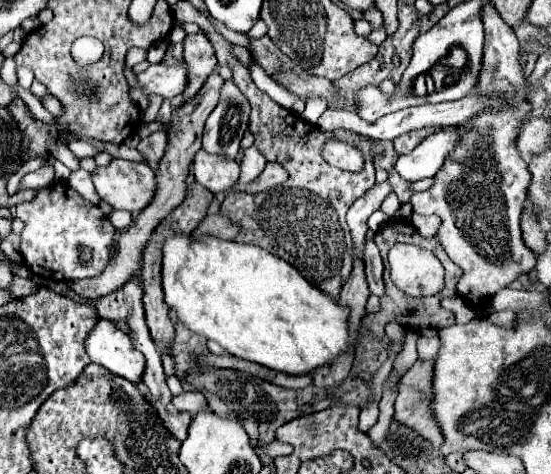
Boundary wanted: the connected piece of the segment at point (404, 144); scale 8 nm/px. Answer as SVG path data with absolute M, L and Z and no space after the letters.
M420 129L420 131L412 131L412 133L404 133L400 137L394 139L394 149L402 155L402 153L410 153L418 143L420 139L424 139L426 135L434 133L436 129Z

